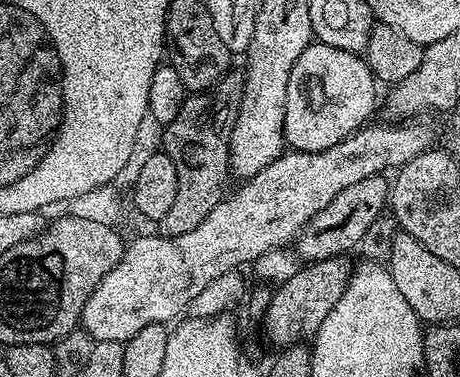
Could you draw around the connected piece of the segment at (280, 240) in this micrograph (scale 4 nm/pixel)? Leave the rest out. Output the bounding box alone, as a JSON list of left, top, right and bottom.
[80,122,434,341]

